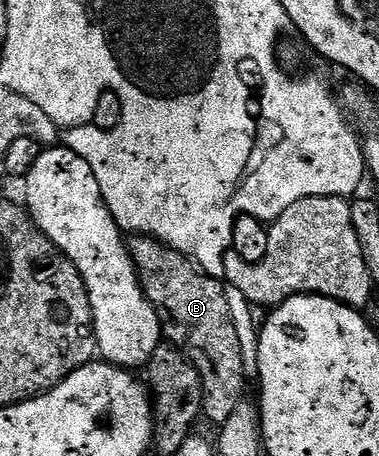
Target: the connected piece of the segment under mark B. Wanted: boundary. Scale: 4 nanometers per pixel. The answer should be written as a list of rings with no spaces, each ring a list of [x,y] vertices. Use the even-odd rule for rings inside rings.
[[[137,237],[134,243],[132,240],[131,254],[145,294],[158,312],[163,313],[168,326],[169,323],[173,326],[173,335],[178,339],[174,340],[190,352],[198,351],[205,358],[207,415],[217,425],[225,424],[242,406],[244,399],[241,398],[245,395],[245,359],[241,356],[241,335],[233,320],[233,303],[225,292],[226,284],[208,275],[188,255],[181,254],[157,237]]]

